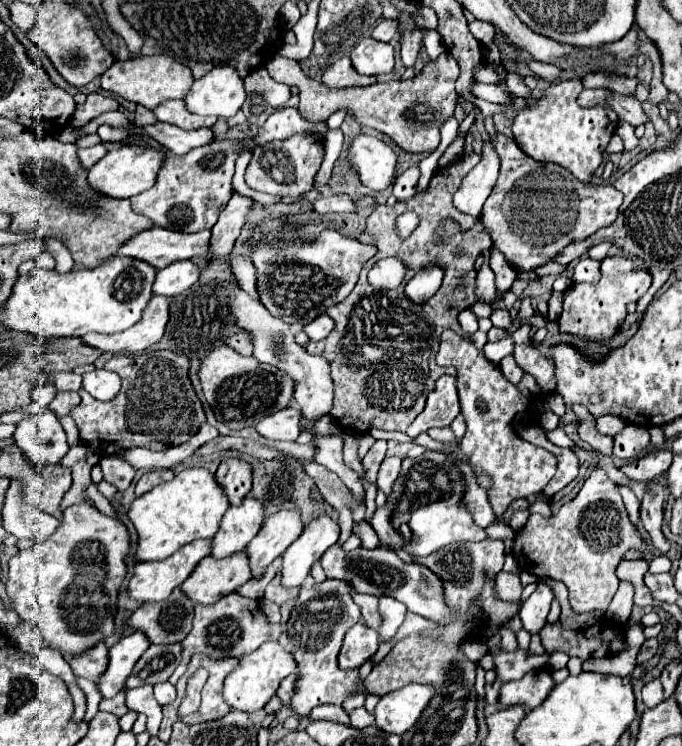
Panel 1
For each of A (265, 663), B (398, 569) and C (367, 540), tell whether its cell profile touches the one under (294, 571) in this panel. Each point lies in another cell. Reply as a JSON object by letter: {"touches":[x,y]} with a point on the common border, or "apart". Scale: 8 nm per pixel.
{"A":"apart","B":{"touches":[326,550]},"C":"apart"}

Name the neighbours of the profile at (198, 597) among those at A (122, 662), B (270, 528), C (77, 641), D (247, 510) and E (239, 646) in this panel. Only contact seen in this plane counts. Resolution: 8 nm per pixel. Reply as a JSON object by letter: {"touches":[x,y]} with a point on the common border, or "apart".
{"A":"apart","B":{"touches":[248,564]},"C":"apart","D":{"touches":[226,557]},"E":{"touches":[215,601]}}

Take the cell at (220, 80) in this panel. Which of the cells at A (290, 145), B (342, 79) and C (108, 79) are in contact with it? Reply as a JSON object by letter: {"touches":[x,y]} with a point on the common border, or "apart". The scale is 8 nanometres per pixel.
{"A":"apart","B":"apart","C":{"touches":[189,89]}}

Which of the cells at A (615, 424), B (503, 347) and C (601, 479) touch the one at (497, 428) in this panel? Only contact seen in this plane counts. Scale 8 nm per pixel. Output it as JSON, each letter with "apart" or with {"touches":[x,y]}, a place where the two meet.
{"A":"apart","B":{"touches":[490,358]},"C":"apart"}

